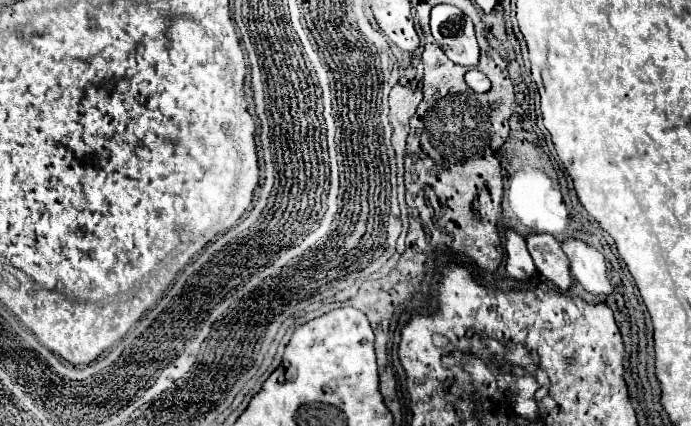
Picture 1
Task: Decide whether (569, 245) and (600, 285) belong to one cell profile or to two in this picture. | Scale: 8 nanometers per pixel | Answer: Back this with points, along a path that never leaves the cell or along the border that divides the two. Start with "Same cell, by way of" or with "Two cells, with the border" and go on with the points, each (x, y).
Same cell, by way of (590, 268)

